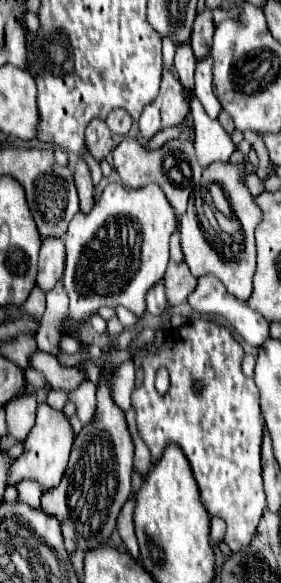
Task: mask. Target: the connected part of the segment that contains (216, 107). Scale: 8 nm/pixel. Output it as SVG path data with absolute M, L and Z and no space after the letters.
M210 57L198 61L198 67L196 67L196 95L200 99L200 103L204 105L206 113L216 119L218 113L222 111L216 95L214 95L214 87L212 87L212 63L210 63Z

